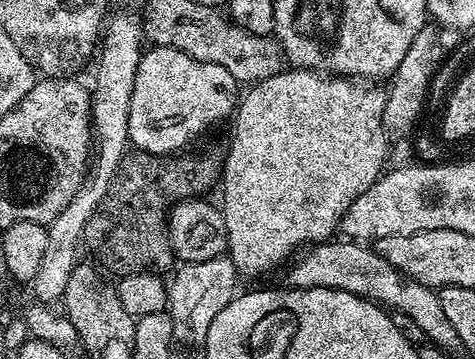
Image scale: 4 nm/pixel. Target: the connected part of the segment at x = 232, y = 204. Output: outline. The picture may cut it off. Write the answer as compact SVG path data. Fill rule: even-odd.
M282 69L274 77L266 77L261 83L251 84L245 90L248 91L245 95L243 92L234 112L236 128L232 131L232 144L226 147L226 158L222 172L222 187L224 183L222 210L226 221L226 233L228 234L226 255L232 260L241 276L264 275L267 271L274 270L275 267L282 266L281 268L283 268L301 249L331 240L333 238L332 230L336 231L339 228L340 220L351 203L359 194L366 192L366 189L374 185L376 179L379 179L386 167L384 158L388 155L390 135L384 125L386 95L383 90L379 91L376 87L379 86L365 85L351 77L329 77L327 74L315 71Z

